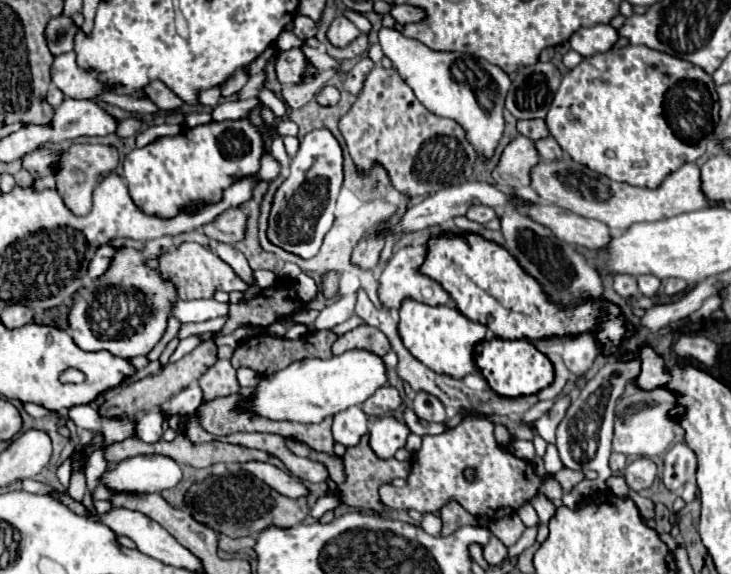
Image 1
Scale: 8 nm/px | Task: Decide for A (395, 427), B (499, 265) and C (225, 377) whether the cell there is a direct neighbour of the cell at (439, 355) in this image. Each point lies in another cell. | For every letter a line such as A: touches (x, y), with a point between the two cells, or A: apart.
A: apart
B: touches (470, 318)
C: apart

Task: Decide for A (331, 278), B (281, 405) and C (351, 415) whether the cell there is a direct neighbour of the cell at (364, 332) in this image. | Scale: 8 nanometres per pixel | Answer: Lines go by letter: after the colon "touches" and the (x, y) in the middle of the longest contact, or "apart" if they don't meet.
A: apart
B: touches (359, 348)
C: apart

